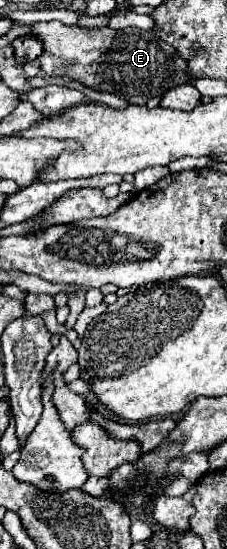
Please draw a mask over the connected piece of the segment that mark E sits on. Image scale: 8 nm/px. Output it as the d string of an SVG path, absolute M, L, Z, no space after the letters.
M62 22L32 24L26 36L42 42L44 50L38 56L42 72L48 76L66 76L80 80L100 92L110 92L124 98L128 104L144 106L150 96L164 96L170 88L190 84L186 58L148 30L112 30L112 28L70 28Z

